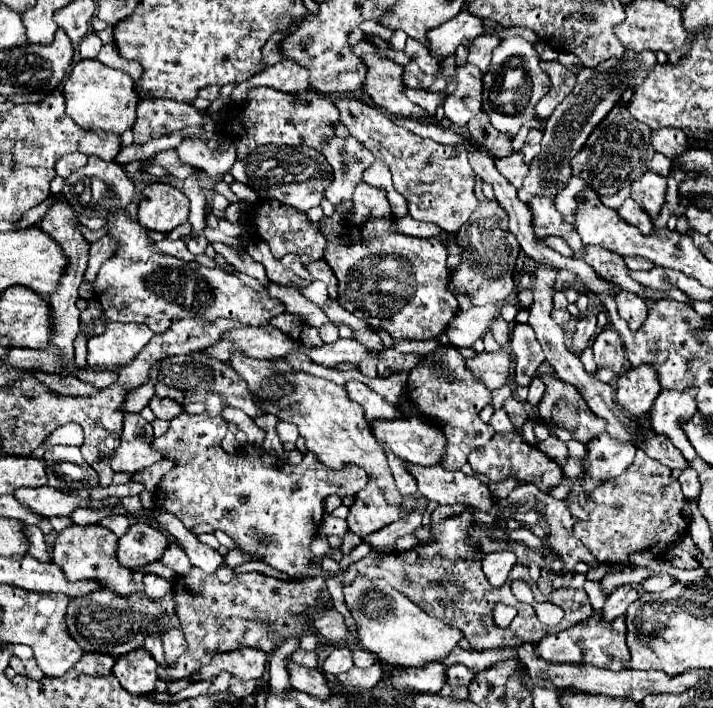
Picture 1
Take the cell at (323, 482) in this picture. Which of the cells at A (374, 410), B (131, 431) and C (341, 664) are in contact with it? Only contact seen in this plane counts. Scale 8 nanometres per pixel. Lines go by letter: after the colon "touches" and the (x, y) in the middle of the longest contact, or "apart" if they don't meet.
A: apart
B: touches (157, 448)
C: apart

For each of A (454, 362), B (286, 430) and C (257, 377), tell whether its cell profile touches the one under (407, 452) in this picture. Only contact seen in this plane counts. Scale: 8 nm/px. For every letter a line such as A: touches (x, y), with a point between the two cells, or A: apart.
A: touches (441, 435)
B: apart
C: touches (372, 433)

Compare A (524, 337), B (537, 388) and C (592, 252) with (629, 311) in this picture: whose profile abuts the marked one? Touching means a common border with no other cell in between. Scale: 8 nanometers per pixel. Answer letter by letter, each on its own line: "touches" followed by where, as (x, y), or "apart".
A: apart
B: apart
C: touches (635, 293)

